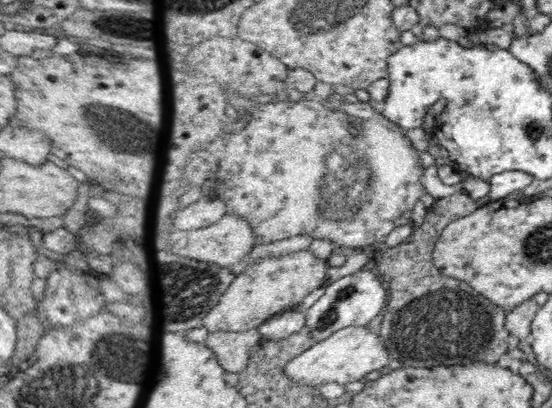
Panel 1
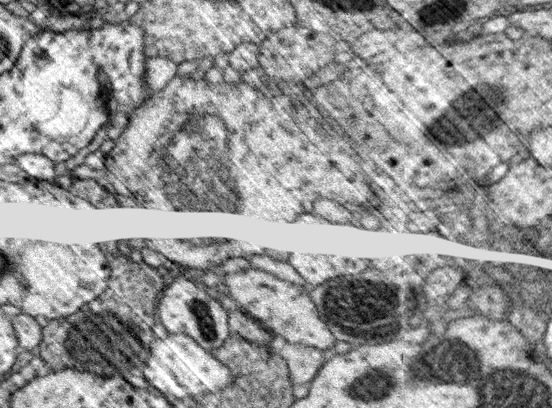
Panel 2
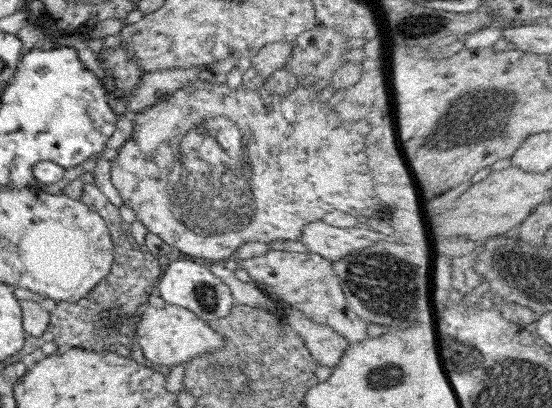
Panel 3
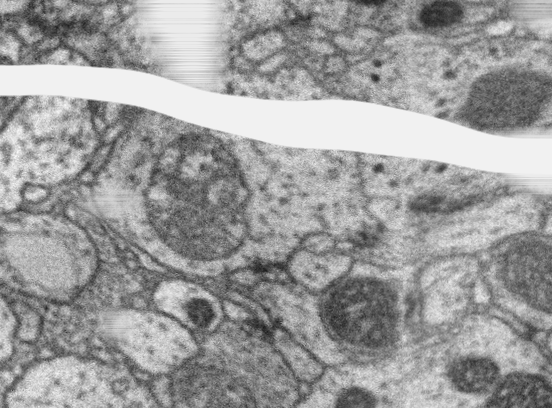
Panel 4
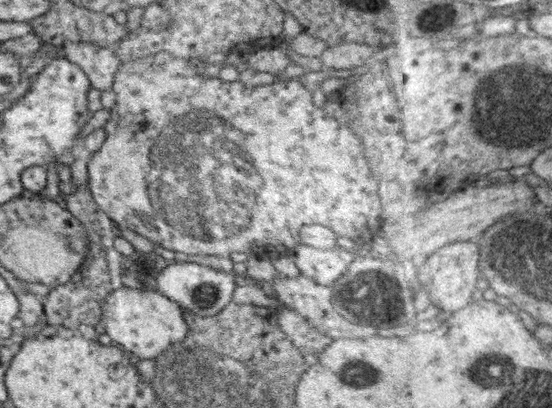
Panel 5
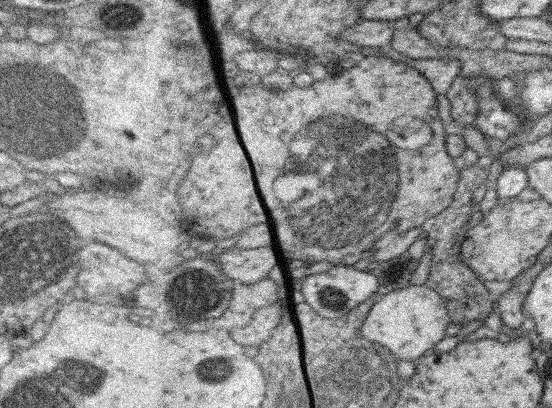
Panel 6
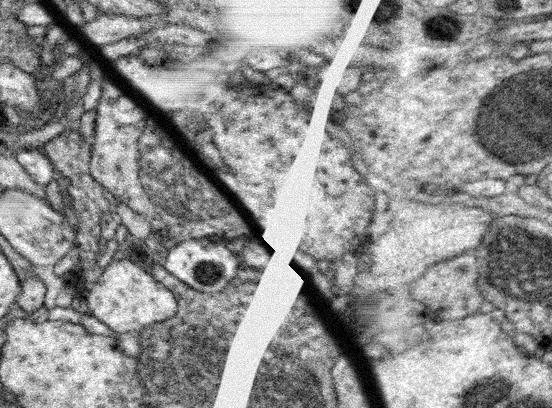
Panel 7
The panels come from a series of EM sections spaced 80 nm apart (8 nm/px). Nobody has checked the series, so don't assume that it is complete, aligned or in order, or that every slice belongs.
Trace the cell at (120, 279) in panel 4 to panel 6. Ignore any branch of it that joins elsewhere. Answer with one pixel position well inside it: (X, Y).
(467, 298)

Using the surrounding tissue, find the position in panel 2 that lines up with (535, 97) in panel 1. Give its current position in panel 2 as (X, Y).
(11, 74)

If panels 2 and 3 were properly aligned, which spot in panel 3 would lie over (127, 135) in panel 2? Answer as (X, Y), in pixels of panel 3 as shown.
(141, 142)

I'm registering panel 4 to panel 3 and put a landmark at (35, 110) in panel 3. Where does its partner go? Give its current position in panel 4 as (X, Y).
(29, 136)

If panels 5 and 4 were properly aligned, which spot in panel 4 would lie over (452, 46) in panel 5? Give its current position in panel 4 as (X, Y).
(457, 43)

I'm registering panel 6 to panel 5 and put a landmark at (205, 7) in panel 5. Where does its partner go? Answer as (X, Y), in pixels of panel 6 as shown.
(330, 18)

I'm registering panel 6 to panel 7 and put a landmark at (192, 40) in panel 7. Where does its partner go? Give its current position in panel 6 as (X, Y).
(315, 43)

